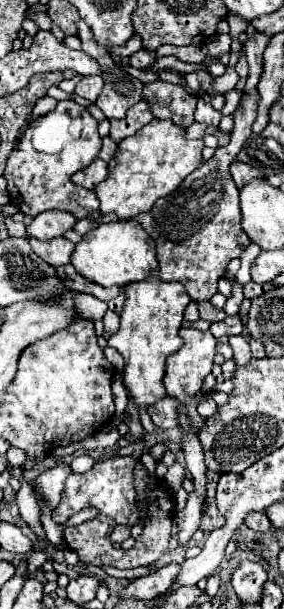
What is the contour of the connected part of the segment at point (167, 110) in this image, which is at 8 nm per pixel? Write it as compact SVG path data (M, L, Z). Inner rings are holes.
M156 80L144 86L144 98L152 104L152 112L160 120L172 120L184 128L194 122L196 96L182 86Z

